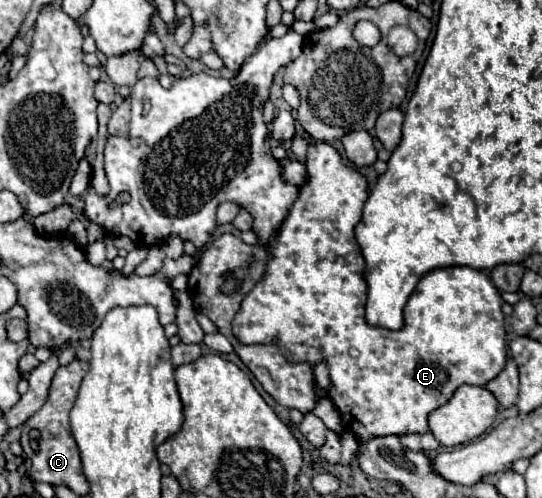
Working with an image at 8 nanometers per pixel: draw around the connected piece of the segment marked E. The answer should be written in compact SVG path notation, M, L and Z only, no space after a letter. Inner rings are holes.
M312 142L308 146L308 158L306 158L306 166L308 166L308 182L300 188L298 200L294 202L288 218L284 220L282 228L278 230L278 234L274 236L274 240L270 242L270 262L268 262L268 270L266 276L260 284L256 284L256 288L244 298L240 314L236 314L234 322L232 322L232 330L234 336L240 336L242 344L268 344L268 342L280 342L286 358L290 358L290 362L304 362L308 360L312 366L314 362L318 362L318 358L326 358L328 366L330 366L330 378L332 378L332 390L330 390L330 400L332 404L340 410L340 414L344 416L344 424L348 428L350 424L350 432L354 436L360 438L372 438L372 436L386 436L386 434L408 434L408 432L426 432L428 430L428 414L432 410L436 410L438 406L442 406L450 394L462 386L462 384L476 384L476 386L484 386L486 382L490 382L492 378L496 378L504 364L506 364L506 316L502 312L502 298L496 290L496 286L490 282L490 278L486 274L482 274L480 270L468 268L468 266L450 266L450 268L438 268L432 270L430 274L426 274L420 284L416 286L414 294L410 296L406 308L404 308L404 328L402 330L384 330L384 328L376 328L370 326L364 320L364 304L366 304L366 280L364 280L364 258L348 258L346 254L356 250L358 244L354 240L354 226L358 224L358 218L362 214L364 202L368 198L368 186L366 186L366 178L356 170L356 168L348 168L338 150L332 148L330 144L324 142Z

